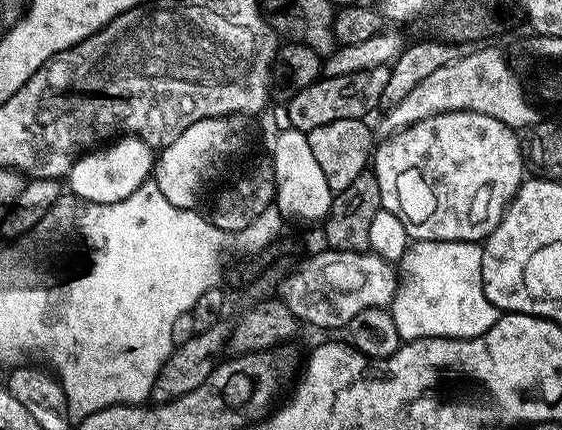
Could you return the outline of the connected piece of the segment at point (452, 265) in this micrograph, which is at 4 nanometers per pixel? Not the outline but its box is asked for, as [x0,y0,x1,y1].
[388,240,500,341]

